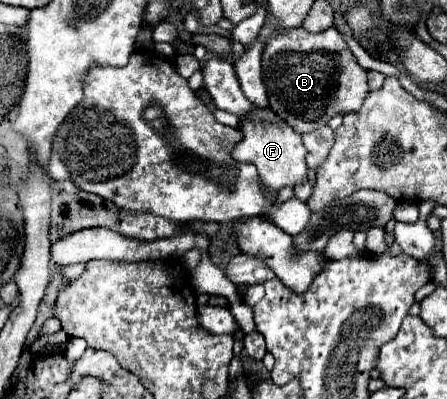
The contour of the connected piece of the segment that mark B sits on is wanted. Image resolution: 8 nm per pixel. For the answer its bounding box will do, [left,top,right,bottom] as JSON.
[262,26,366,136]

